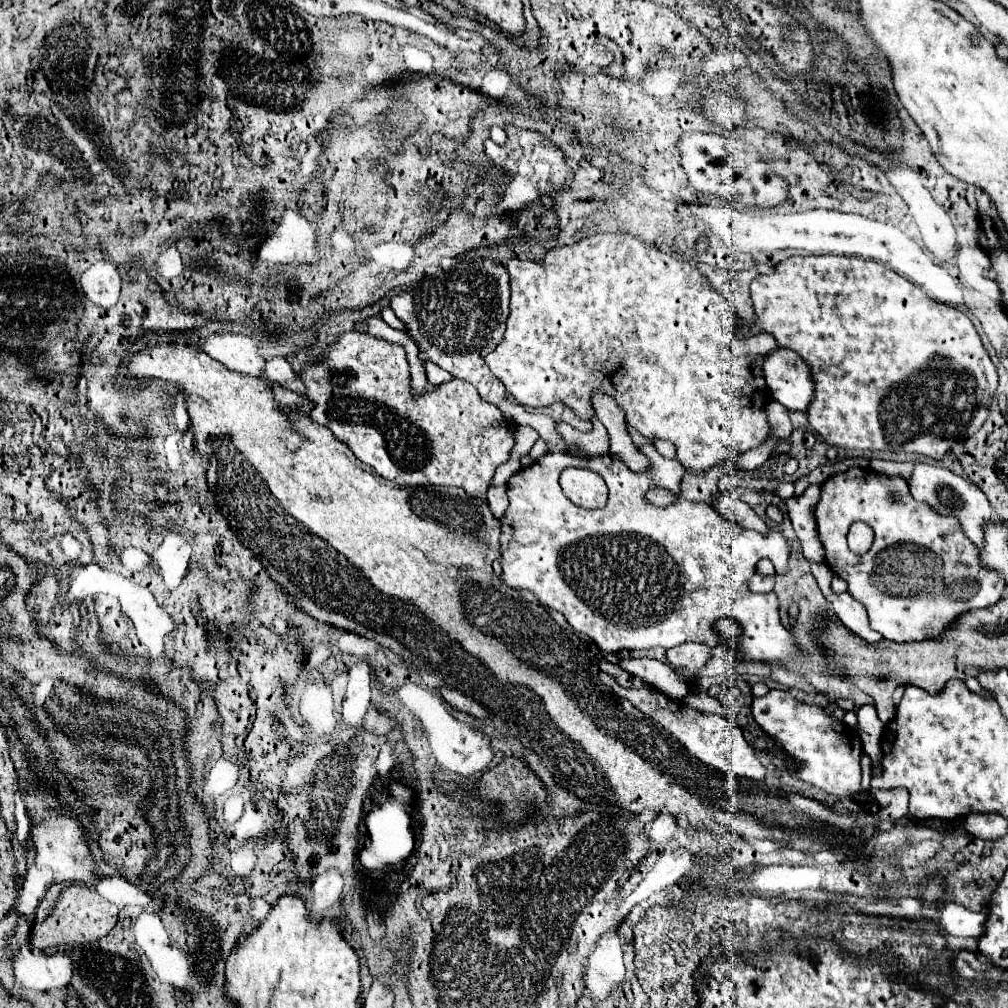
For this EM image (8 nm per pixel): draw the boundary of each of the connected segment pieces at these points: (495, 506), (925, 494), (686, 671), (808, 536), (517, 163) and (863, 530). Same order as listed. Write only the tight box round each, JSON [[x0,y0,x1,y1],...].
[[487,485,509,517],[913,463,995,547],[667,641,711,681],[785,485,825,563],[485,125,571,193],[849,523,873,555]]

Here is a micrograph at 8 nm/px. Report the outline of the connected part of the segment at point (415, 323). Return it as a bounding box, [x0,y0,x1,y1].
[391,261,565,451]

